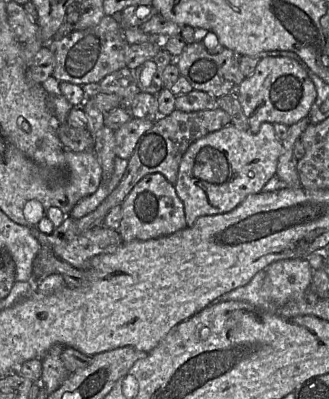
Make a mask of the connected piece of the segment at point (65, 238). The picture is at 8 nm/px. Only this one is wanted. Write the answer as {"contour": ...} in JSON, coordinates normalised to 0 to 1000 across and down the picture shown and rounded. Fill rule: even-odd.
{"contour":[[[204,544],[155,586],[109,574],[100,586],[128,619],[155,622],[179,649],[240,674],[264,674],[283,644],[340,634],[377,609],[359,576],[301,564],[243,579],[231,551]]]}

